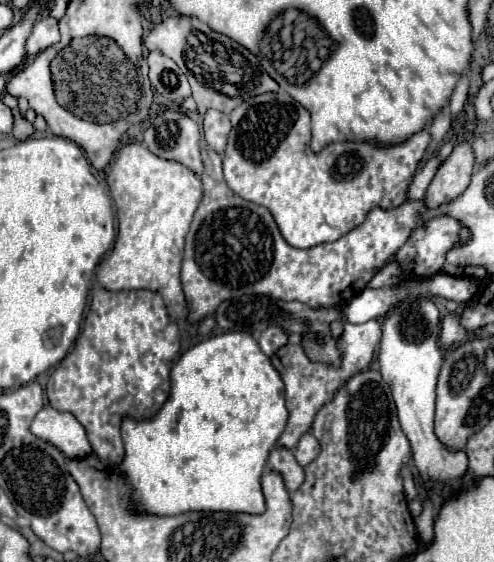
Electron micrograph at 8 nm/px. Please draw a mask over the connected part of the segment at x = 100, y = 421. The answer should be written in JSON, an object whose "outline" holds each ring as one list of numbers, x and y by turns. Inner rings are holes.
{"outline":[[93,288,91,292,91,306,85,316,81,334,75,340,71,354,63,358,63,362,55,368,47,382,47,398,53,408,73,412,75,418,85,426,89,442,99,458,107,460,109,464,119,464,123,458,123,444,121,444,121,418,131,416,135,420,151,418,167,400,171,380,169,370,173,358,179,354,179,328,167,316,165,302,159,292,153,290,125,290,125,292,111,292,105,288]]}

